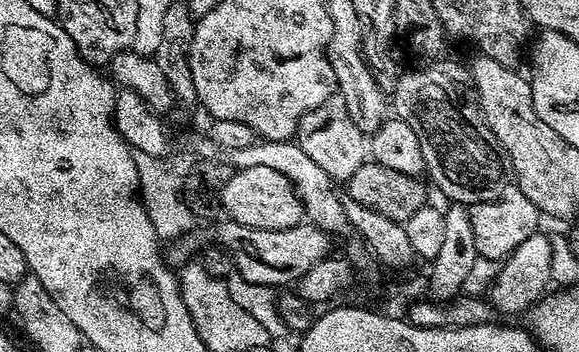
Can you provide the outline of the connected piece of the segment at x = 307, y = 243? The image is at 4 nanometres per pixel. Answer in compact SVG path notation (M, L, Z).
M229 219L223 222L218 229L218 237L222 240L219 241L221 248L229 252L235 270L250 283L273 287L293 286L304 275L308 275L312 267L331 256L331 234L309 223L303 223L294 229L256 229Z

